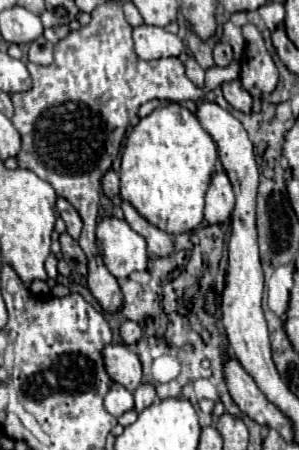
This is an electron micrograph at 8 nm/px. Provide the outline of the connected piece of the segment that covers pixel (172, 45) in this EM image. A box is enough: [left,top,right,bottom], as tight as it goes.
[133,24,183,60]

